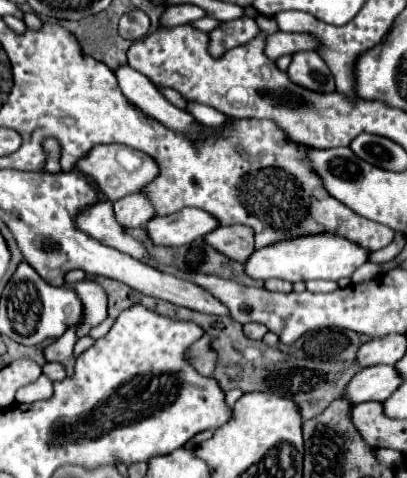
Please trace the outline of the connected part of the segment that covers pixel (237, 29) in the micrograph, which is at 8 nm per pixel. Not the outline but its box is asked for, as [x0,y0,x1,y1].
[208,18,260,58]

